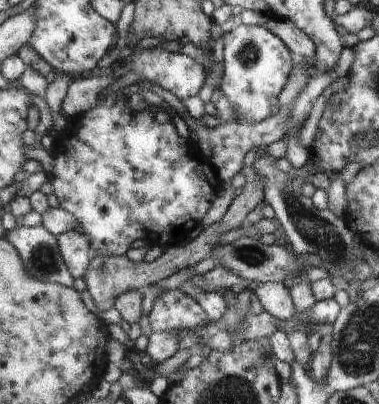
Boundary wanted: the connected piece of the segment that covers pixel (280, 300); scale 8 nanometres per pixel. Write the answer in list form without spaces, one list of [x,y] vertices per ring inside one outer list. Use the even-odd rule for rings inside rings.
[[[251,283],[251,290],[258,297],[264,311],[272,317],[289,320],[294,315],[294,304],[289,287],[283,283]]]

